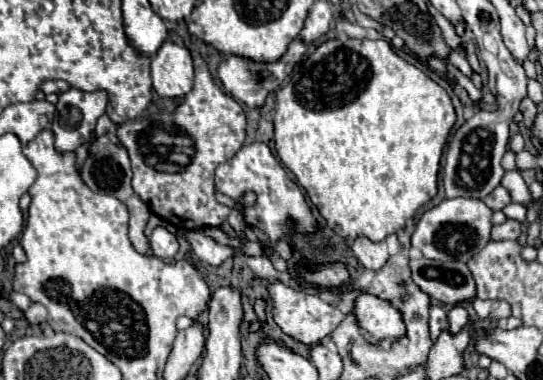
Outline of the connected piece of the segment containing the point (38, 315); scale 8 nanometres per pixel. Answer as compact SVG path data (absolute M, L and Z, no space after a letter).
M33 303L33 305L29 305L29 309L25 311L25 317L27 317L27 321L31 321L31 323L41 323L41 321L47 319L47 311L45 311L45 307L43 307L41 303Z

